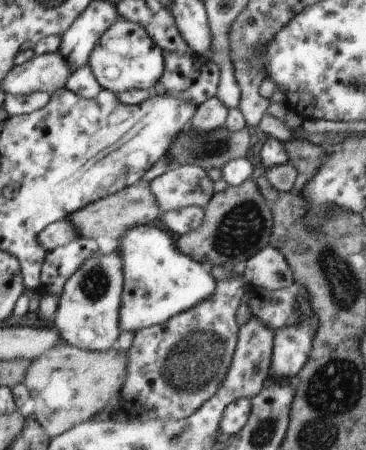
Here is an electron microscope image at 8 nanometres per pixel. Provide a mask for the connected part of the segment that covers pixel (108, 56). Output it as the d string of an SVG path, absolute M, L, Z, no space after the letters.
M120 16L112 27L104 31L87 64L92 68L96 81L100 82L103 89L117 94L132 89L152 91L164 73L164 63L162 50L152 41L146 29Z

